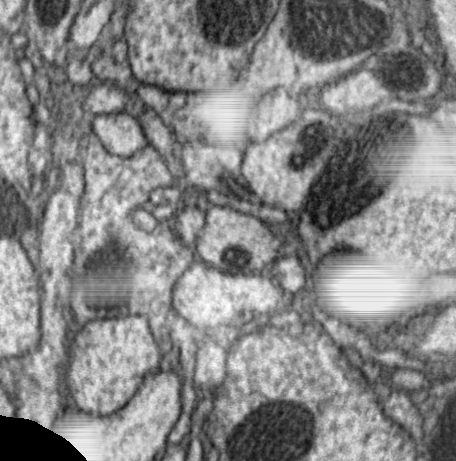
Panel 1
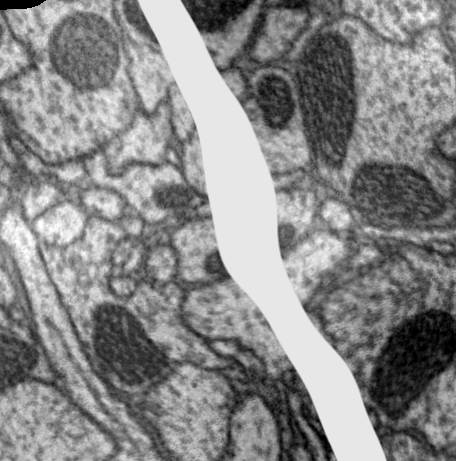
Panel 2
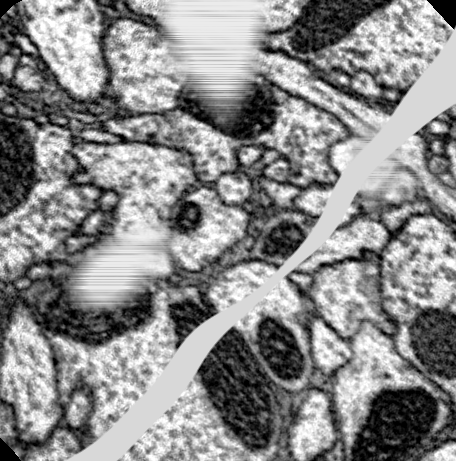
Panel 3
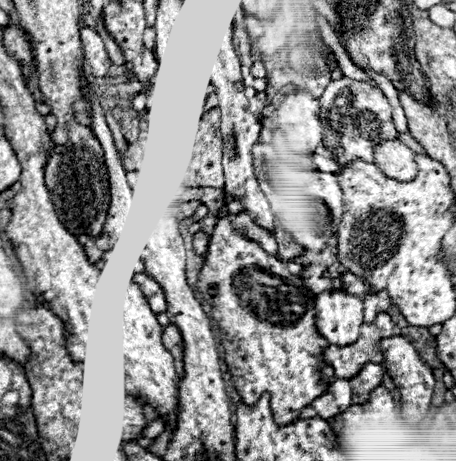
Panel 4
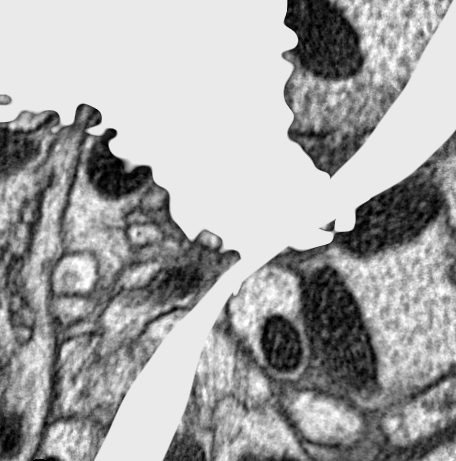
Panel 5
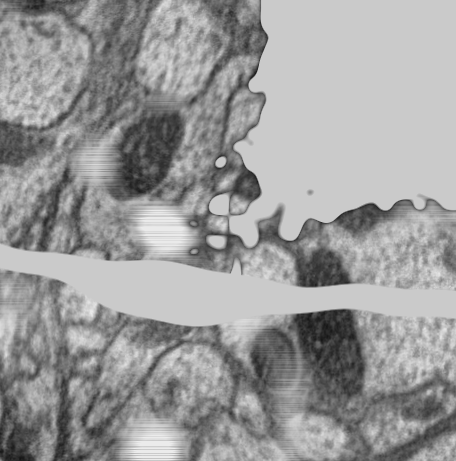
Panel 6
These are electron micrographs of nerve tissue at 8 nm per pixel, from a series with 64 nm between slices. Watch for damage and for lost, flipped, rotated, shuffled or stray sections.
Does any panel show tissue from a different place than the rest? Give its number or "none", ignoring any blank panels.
4

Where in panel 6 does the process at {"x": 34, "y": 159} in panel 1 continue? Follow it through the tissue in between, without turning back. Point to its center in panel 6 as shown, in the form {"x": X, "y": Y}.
{"x": 34, "y": 239}

